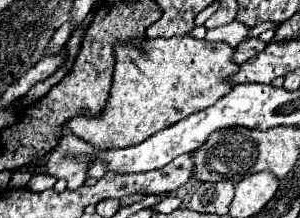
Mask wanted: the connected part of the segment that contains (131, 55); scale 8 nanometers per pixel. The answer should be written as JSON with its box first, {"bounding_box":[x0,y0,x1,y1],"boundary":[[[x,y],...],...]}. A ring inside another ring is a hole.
{"bounding_box":[65,36,239,150],"boundary":[[[191,36],[145,38],[141,44],[117,42],[117,46],[113,46],[113,54],[113,84],[101,114],[77,116],[65,122],[65,128],[97,146],[97,150],[135,146],[157,130],[175,124],[183,116],[199,112],[199,108],[207,108],[213,100],[223,98],[231,90],[225,78],[239,70],[239,66],[231,60],[233,48],[229,44],[195,40]]]}

